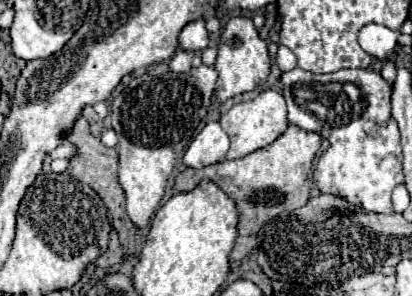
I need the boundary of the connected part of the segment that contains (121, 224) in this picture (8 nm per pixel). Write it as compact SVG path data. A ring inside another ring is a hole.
M80 115L74 123L74 127L64 135L68 139L68 143L76 145L76 155L70 159L70 175L76 177L78 181L90 185L98 195L100 199L104 201L106 209L108 209L108 217L112 219L112 225L114 229L118 231L120 235L120 245L124 249L126 255L134 253L134 235L136 235L136 227L132 225L128 213L126 213L126 197L124 197L124 189L120 187L118 183L118 153L114 149L108 149L100 143L100 139L96 139L90 129L88 129L88 121Z

